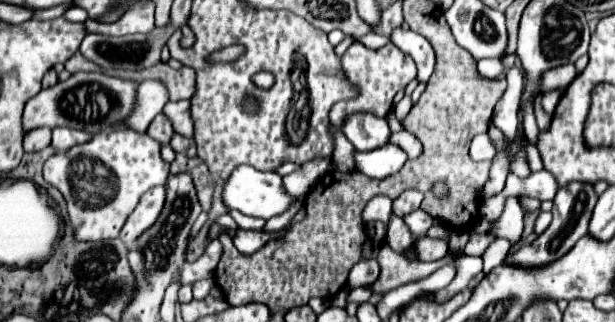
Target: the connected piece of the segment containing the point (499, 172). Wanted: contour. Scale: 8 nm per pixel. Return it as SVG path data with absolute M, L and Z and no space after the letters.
M500 154L492 160L492 170L490 170L490 178L484 186L484 192L486 192L486 198L498 194L502 188L504 188L504 182L506 182L506 176L508 176L508 162L506 162L506 154Z

